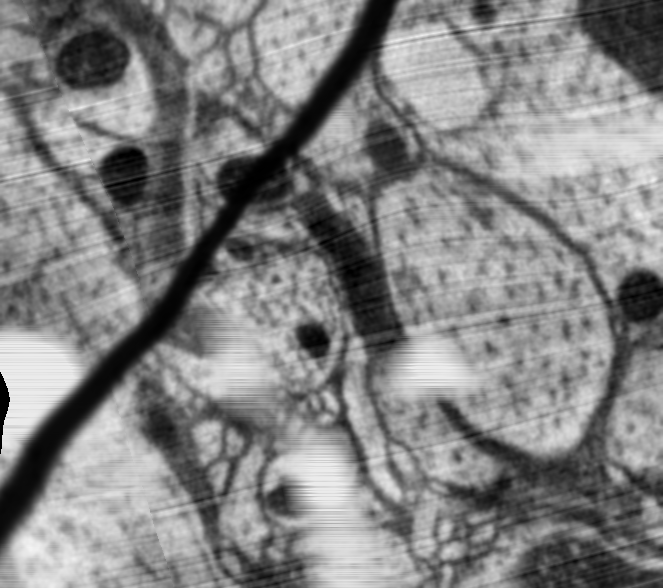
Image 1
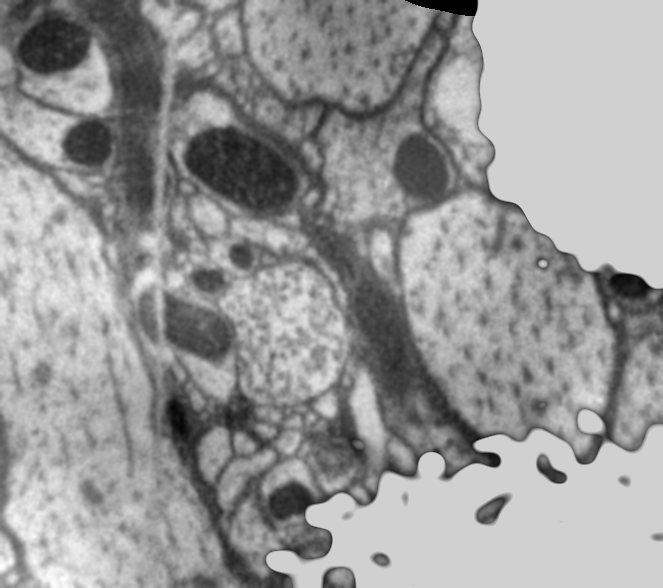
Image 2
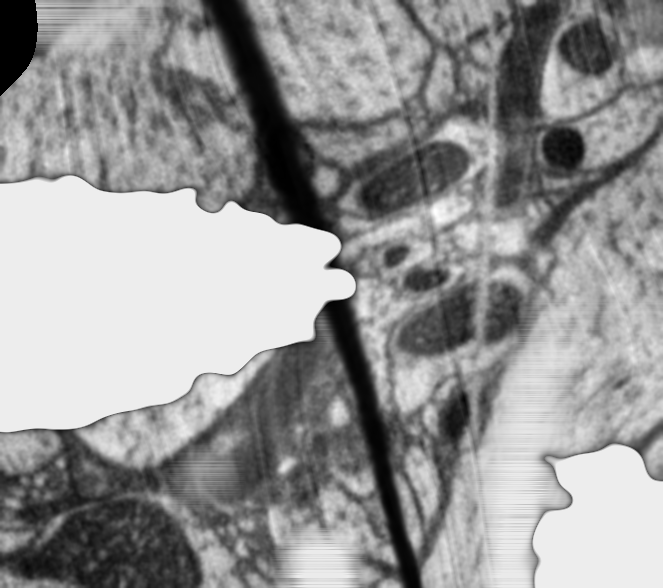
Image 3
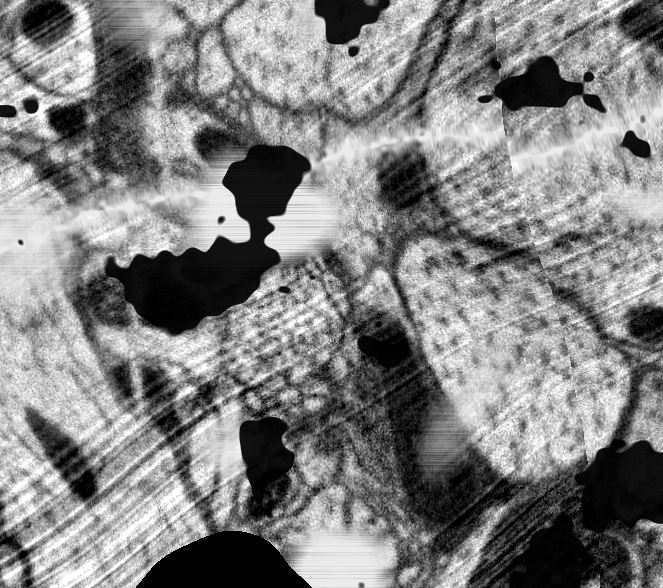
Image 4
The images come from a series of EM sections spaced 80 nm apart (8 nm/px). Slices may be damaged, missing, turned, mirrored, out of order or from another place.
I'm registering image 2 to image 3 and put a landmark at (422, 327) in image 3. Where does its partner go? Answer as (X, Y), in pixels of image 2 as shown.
(203, 322)

